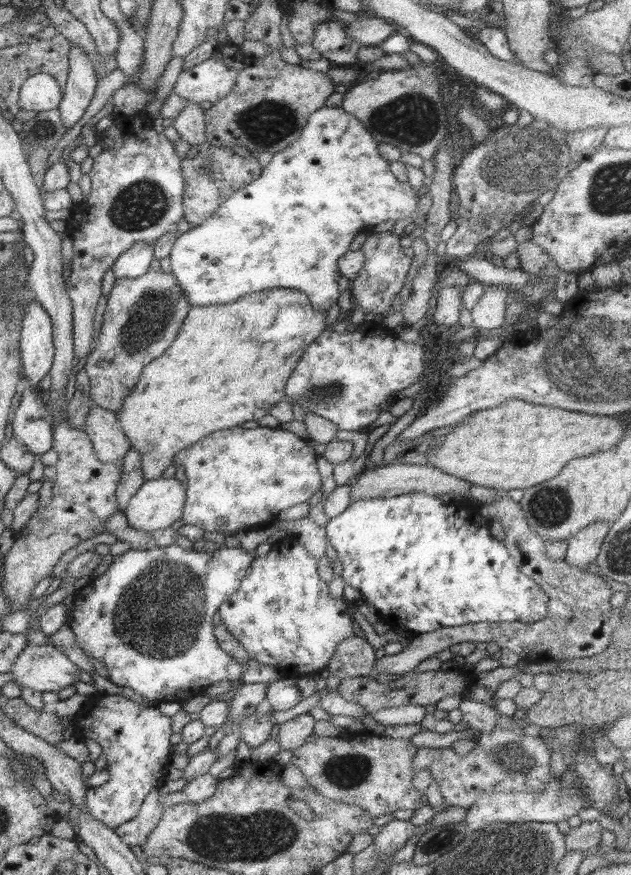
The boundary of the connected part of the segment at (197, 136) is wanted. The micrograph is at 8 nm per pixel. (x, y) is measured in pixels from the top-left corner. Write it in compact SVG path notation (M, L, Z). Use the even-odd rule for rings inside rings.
M187 101L187 106L174 118L172 126L180 133L179 139L191 146L207 141L205 111L195 101Z

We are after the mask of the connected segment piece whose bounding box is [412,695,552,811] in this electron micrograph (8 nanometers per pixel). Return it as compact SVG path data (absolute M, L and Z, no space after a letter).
M468 695L462 699L459 709L462 711L462 720L466 724L483 732L478 738L477 747L464 756L460 756L452 747L443 748L440 749L439 756L415 756L412 763L414 773L424 769L430 771L434 777L434 782L438 783L440 794L444 797L444 803L448 807L464 807L468 811L484 794L488 795L488 793L494 792L534 793L542 792L548 787L548 783L552 779L550 773L551 748L544 735L527 736L523 732L525 726L515 723L517 720L513 716L502 715L491 705L474 701Z

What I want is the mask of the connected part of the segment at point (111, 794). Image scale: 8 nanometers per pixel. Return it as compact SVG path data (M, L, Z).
M103 694L100 700L96 700L94 706L83 715L83 720L72 723L80 738L84 740L92 738L103 748L107 762L106 771L110 774L106 784L89 789L89 794L86 795L86 811L90 813L92 819L116 830L120 825L136 818L146 796L153 788L160 787L161 781L167 777L170 769L169 762L172 755L170 736L173 733L170 722L172 722L171 718L163 715L157 706L147 707L119 694Z

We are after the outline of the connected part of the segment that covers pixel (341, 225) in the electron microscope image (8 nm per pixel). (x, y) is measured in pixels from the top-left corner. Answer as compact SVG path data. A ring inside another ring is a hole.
M324 106L313 112L301 128L300 136L288 148L276 152L268 166L262 169L260 176L254 182L237 190L232 196L228 196L208 220L202 221L202 224L192 227L183 235L180 234L175 240L169 254L172 266L171 273L179 282L179 287L182 288L182 296L186 296L188 304L191 307L230 304L247 294L282 288L306 293L310 305L318 311L328 311L330 307L336 305L341 294L338 280L342 277L339 273L337 260L350 251L350 243L357 234L369 230L375 224L386 222L386 220L404 220L404 218L410 216L414 217L411 228L424 228L427 224L427 214L419 217L414 216L414 212L418 208L418 191L415 191L408 181L399 182L396 179L396 176L390 171L389 162L379 153L378 145L379 142L371 135L371 132L368 132L355 116L346 112L342 107Z

